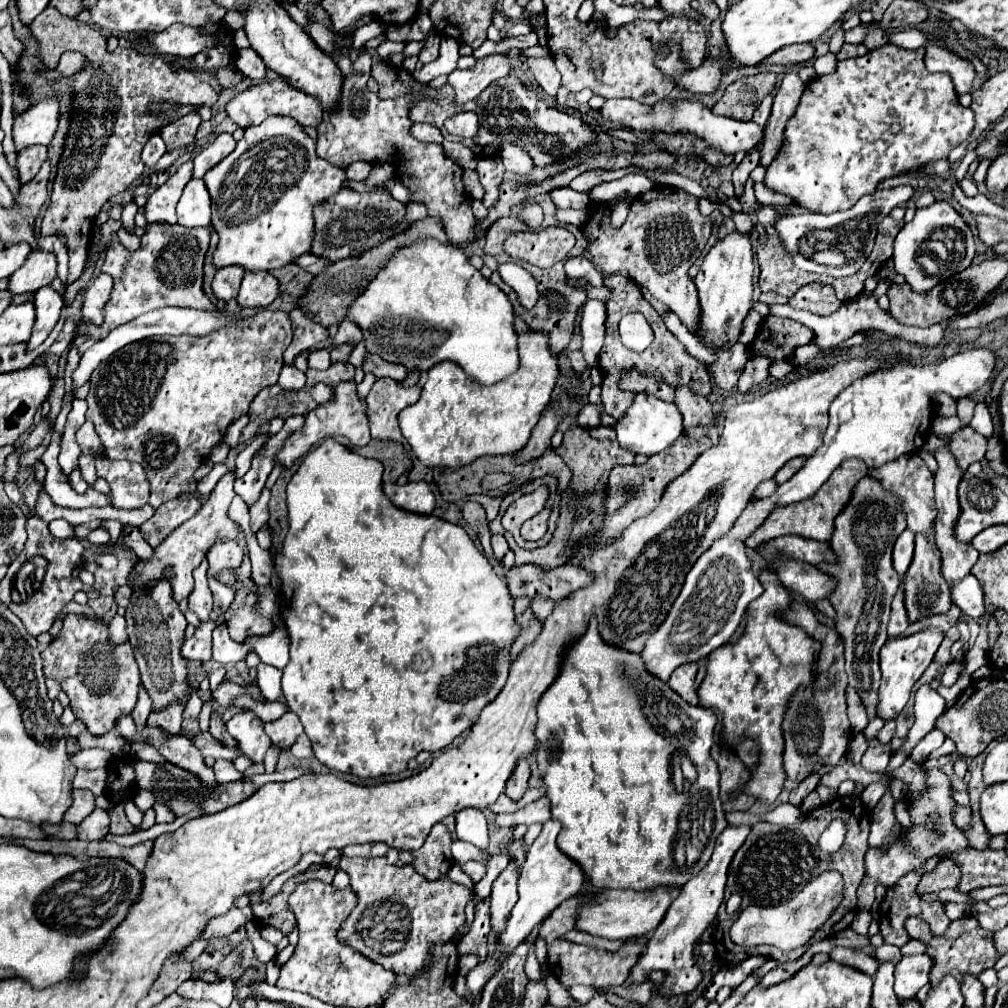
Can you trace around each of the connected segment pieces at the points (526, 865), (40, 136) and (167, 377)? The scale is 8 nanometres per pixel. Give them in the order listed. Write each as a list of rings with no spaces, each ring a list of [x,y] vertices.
[[[547,820],[543,824],[541,834],[535,838],[535,842],[531,844],[531,848],[527,850],[525,862],[521,866],[521,876],[519,876],[519,900],[513,906],[507,924],[503,928],[503,932],[499,932],[499,936],[493,942],[493,952],[485,956],[485,960],[481,960],[475,968],[469,970],[467,974],[467,990],[469,990],[469,998],[463,998],[465,1004],[475,1006],[477,996],[481,994],[481,990],[485,988],[485,984],[497,974],[497,970],[501,968],[503,960],[521,944],[525,942],[525,938],[533,932],[533,928],[537,928],[561,902],[565,902],[567,898],[573,898],[581,892],[583,884],[585,884],[585,874],[583,868],[567,858],[567,854],[563,854],[557,844],[555,838],[561,832],[561,824],[557,820]]]
[[[59,96],[45,98],[39,104],[31,106],[25,114],[15,118],[13,138],[17,150],[33,144],[49,144],[53,140],[61,118],[59,102]]]
[[[259,310],[245,318],[241,326],[227,326],[225,330],[209,334],[209,338],[165,336],[123,346],[109,362],[101,362],[89,380],[87,420],[93,422],[105,446],[105,456],[111,460],[135,460],[145,468],[151,484],[149,504],[153,508],[185,494],[191,496],[195,492],[195,470],[207,460],[213,446],[223,440],[229,424],[247,414],[251,400],[263,388],[277,384],[283,352],[291,340],[293,326],[287,312]]]

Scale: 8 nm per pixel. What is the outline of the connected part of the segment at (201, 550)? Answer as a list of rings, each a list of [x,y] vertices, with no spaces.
[[[229,470],[227,474],[221,476],[221,480],[215,484],[211,496],[203,502],[203,506],[197,510],[197,514],[195,514],[191,520],[187,520],[187,522],[183,522],[181,526],[177,526],[177,528],[155,548],[155,554],[153,554],[151,560],[139,562],[139,566],[137,566],[137,570],[135,570],[135,572],[139,574],[139,578],[129,576],[129,580],[131,580],[133,586],[145,588],[145,586],[149,586],[149,582],[157,582],[157,580],[161,580],[161,578],[167,578],[167,576],[163,574],[163,568],[171,566],[171,568],[173,568],[173,574],[175,574],[173,580],[171,580],[173,598],[177,598],[177,602],[181,602],[181,600],[185,600],[185,598],[191,594],[191,590],[193,590],[193,570],[205,560],[205,556],[207,556],[207,552],[211,550],[211,546],[213,546],[217,540],[237,540],[237,536],[239,536],[239,532],[241,532],[239,524],[237,524],[235,520],[231,520],[229,514],[227,514],[229,504],[231,504],[231,500],[235,498],[235,494],[233,494],[233,482],[235,482],[235,470]]]

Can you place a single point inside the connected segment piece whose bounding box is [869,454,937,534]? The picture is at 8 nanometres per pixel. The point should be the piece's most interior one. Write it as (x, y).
(908, 476)

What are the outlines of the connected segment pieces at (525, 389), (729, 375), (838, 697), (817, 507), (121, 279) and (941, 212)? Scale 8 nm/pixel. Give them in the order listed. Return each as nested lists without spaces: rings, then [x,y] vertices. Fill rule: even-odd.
[[[531,332],[529,336],[519,336],[519,356],[521,356],[519,370],[509,378],[491,386],[475,384],[471,378],[465,376],[461,366],[457,366],[455,362],[439,362],[429,370],[427,382],[421,390],[419,400],[403,408],[399,414],[401,434],[409,442],[409,446],[413,448],[413,454],[419,458],[421,464],[431,468],[447,466],[457,470],[485,454],[511,454],[525,448],[531,436],[531,430],[535,428],[541,416],[541,410],[551,400],[551,392],[559,374],[559,362],[557,362],[557,356],[551,354],[545,334],[539,334],[539,332]]]
[[[741,342],[735,344],[713,344],[707,346],[703,344],[711,354],[715,354],[715,362],[709,364],[709,374],[713,378],[713,384],[723,390],[723,392],[731,392],[737,386],[737,380],[741,376],[741,370],[745,366],[747,358],[747,348]]]
[[[801,600],[793,602],[793,606],[785,614],[785,620],[799,622],[799,626],[805,628],[805,632],[809,632],[811,638],[823,642],[823,648],[817,660],[815,684],[811,688],[801,688],[793,696],[783,720],[783,726],[785,726],[783,728],[783,736],[785,736],[783,766],[791,780],[801,782],[813,772],[815,764],[837,764],[847,754],[851,734],[851,726],[845,712],[847,674],[845,674],[845,656],[843,656],[841,636],[833,628],[823,626]]]
[[[845,460],[843,466],[837,468],[829,476],[825,486],[821,486],[821,490],[817,494],[813,494],[813,498],[805,498],[801,502],[773,508],[769,512],[769,516],[765,518],[765,522],[761,526],[757,526],[757,530],[747,538],[747,546],[755,548],[761,542],[767,542],[767,540],[773,540],[779,536],[787,536],[787,534],[797,534],[803,538],[827,542],[833,534],[833,518],[841,512],[841,506],[845,506],[845,502],[849,502],[849,494],[851,494],[853,486],[857,484],[857,478],[863,478],[867,474],[867,470],[869,468],[861,460]]]
[[[153,222],[147,224],[141,236],[141,248],[135,252],[125,250],[119,242],[113,242],[105,252],[101,270],[115,280],[109,302],[105,304],[105,320],[101,326],[85,326],[79,334],[89,334],[95,340],[105,338],[113,328],[161,306],[189,306],[189,308],[213,308],[209,296],[203,290],[203,262],[209,248],[213,226],[185,228],[179,224]]]
[[[937,200],[927,208],[917,208],[915,218],[907,222],[897,234],[893,250],[895,250],[893,260],[897,272],[905,276],[907,284],[915,292],[927,292],[935,284],[951,278],[953,274],[959,274],[971,264],[975,256],[971,228],[965,224],[961,214],[945,200]],[[933,234],[937,234],[937,238]]]

